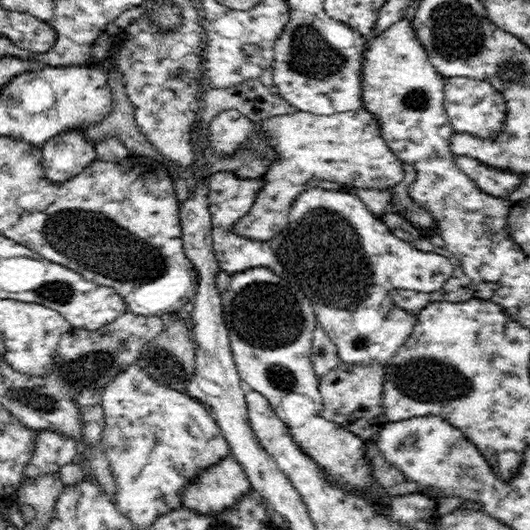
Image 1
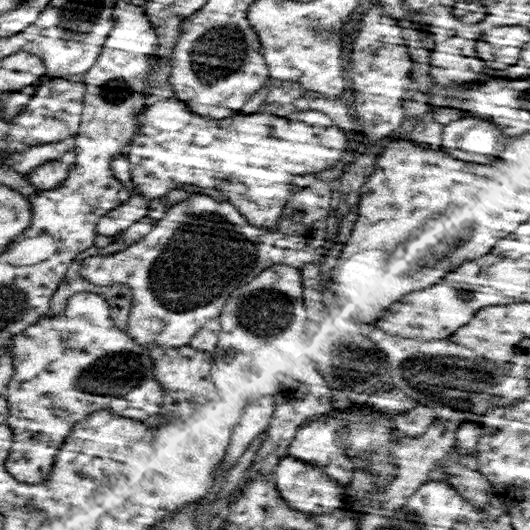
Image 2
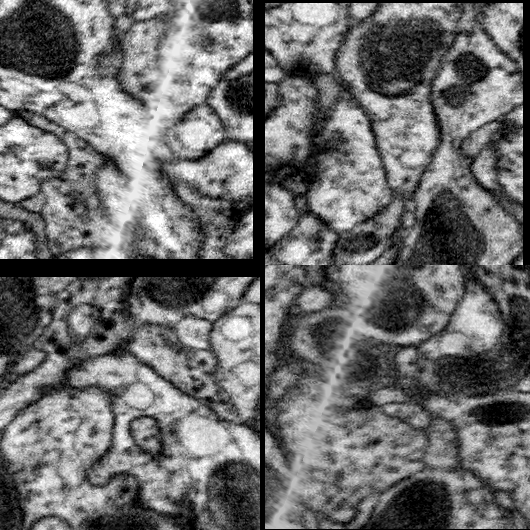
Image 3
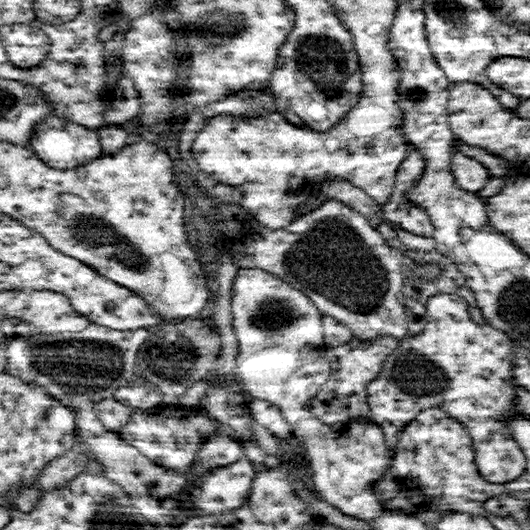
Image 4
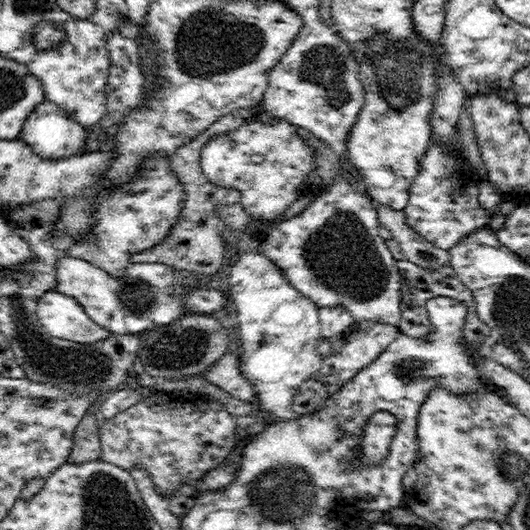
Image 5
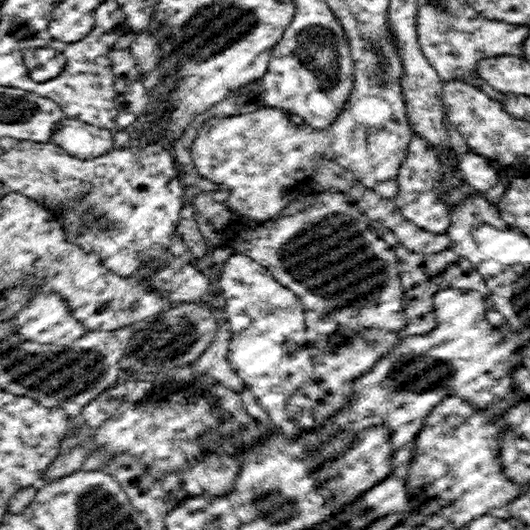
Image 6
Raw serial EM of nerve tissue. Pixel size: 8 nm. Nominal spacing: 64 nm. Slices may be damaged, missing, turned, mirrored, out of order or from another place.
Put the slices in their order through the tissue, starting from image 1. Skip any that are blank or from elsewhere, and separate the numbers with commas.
1, 2, 4, 6, 5, 3

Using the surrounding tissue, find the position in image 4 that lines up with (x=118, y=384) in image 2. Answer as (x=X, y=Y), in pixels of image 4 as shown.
(x=416, y=386)

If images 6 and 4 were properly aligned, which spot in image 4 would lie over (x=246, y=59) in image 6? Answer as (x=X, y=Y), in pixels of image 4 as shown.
(x=251, y=64)

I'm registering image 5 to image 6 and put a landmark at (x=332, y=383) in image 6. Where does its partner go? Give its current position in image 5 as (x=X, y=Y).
(x=340, y=374)

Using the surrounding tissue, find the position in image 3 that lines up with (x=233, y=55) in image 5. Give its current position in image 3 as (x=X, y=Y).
(x=20, y=55)

